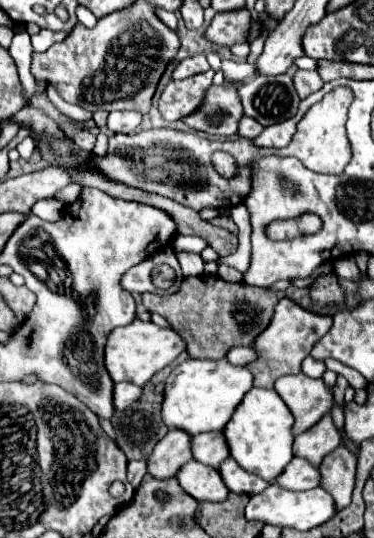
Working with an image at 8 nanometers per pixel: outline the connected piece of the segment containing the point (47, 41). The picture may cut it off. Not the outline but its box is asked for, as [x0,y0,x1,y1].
[31,29,69,52]

